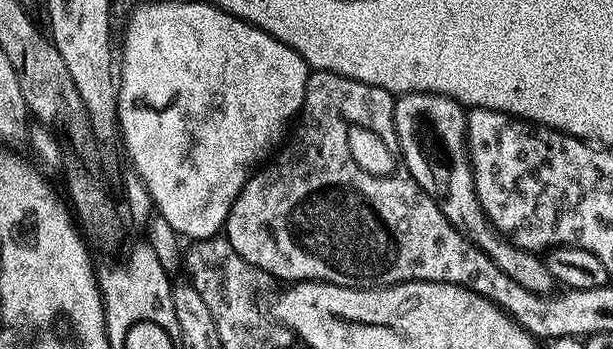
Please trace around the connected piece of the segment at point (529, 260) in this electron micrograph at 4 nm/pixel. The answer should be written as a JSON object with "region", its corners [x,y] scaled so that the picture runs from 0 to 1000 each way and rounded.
{"region":[[[661,266],[644,295],[644,372],[664,487],[713,582],[736,648],[759,673],[785,722],[856,834],[896,840],[907,825],[891,745],[878,722],[837,699],[791,616],[775,544],[768,441],[762,433],[763,315],[718,266]]]}

